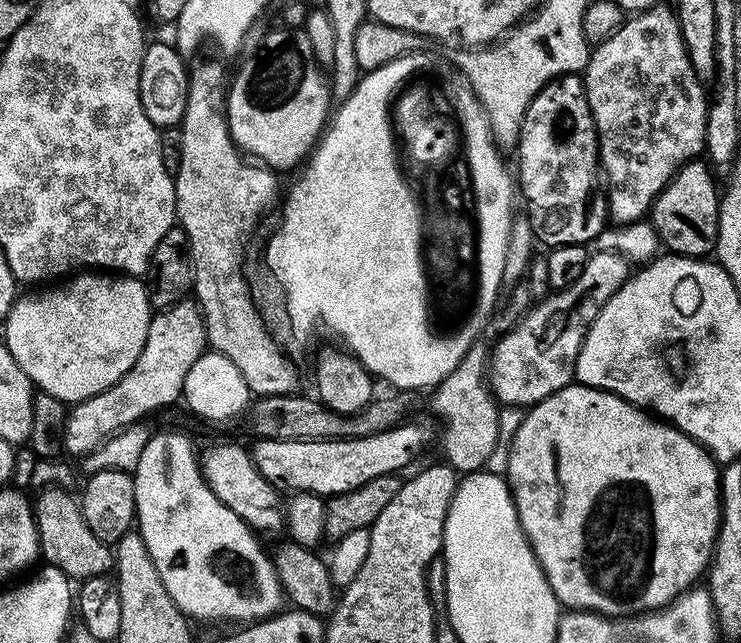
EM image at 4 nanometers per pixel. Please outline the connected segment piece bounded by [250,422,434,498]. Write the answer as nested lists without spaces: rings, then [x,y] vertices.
[[[405,422],[397,427],[370,434],[349,436],[343,440],[311,440],[310,442],[255,441],[250,455],[256,468],[267,480],[281,489],[292,488],[293,493],[309,492],[321,498],[346,494],[358,490],[371,479],[400,474],[407,464],[412,464],[424,448],[433,447],[434,432],[428,424]]]

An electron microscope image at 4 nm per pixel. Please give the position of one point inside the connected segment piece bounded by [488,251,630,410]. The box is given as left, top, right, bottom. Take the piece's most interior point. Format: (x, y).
(537, 357)

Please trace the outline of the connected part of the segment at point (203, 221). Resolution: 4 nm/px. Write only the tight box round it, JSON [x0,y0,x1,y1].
[174,60,300,397]

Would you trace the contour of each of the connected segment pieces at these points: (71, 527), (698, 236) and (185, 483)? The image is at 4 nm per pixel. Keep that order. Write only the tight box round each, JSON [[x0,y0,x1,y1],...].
[[34,486,114,582],[650,158,720,257],[134,432,286,622]]

